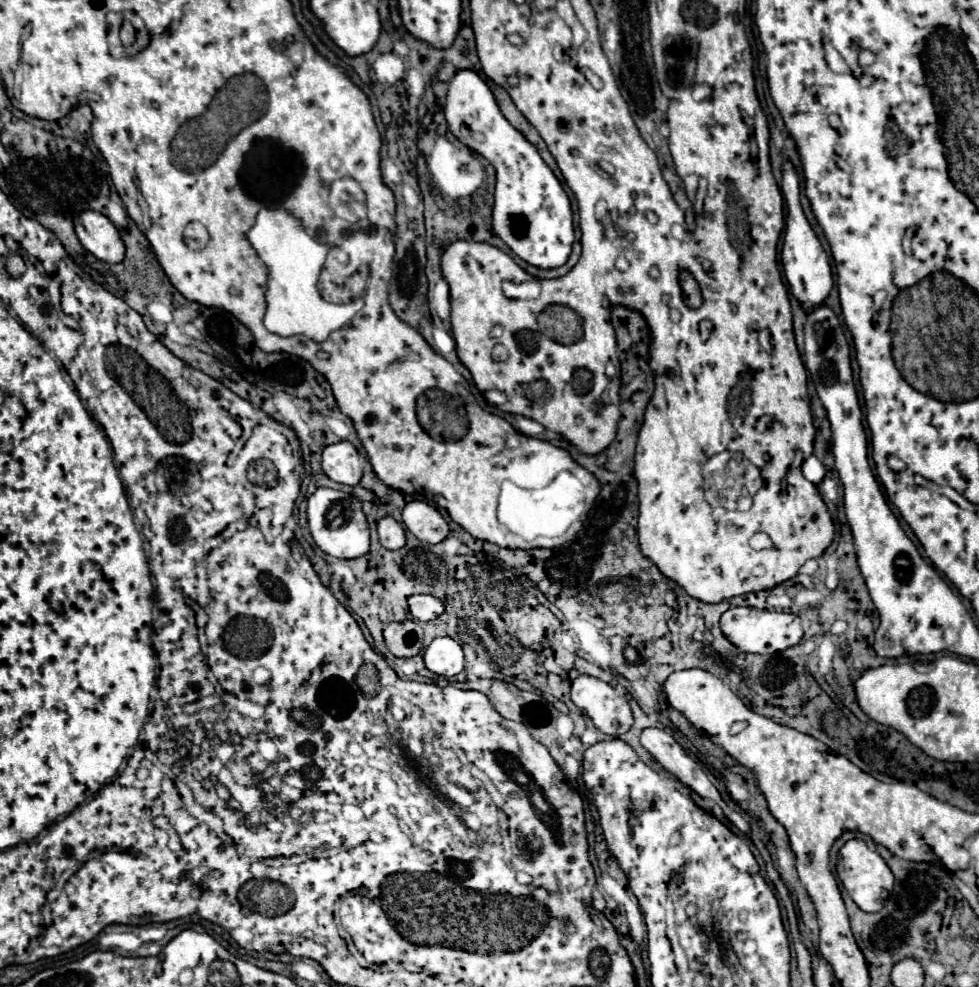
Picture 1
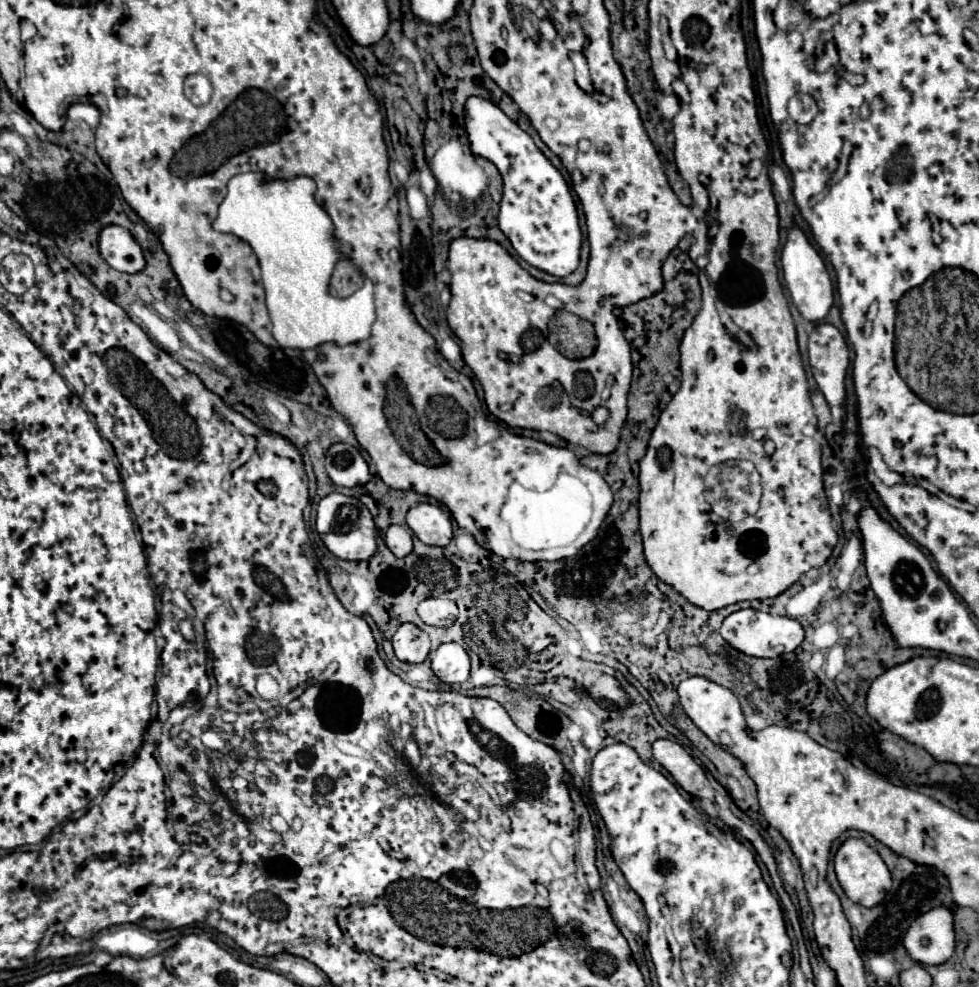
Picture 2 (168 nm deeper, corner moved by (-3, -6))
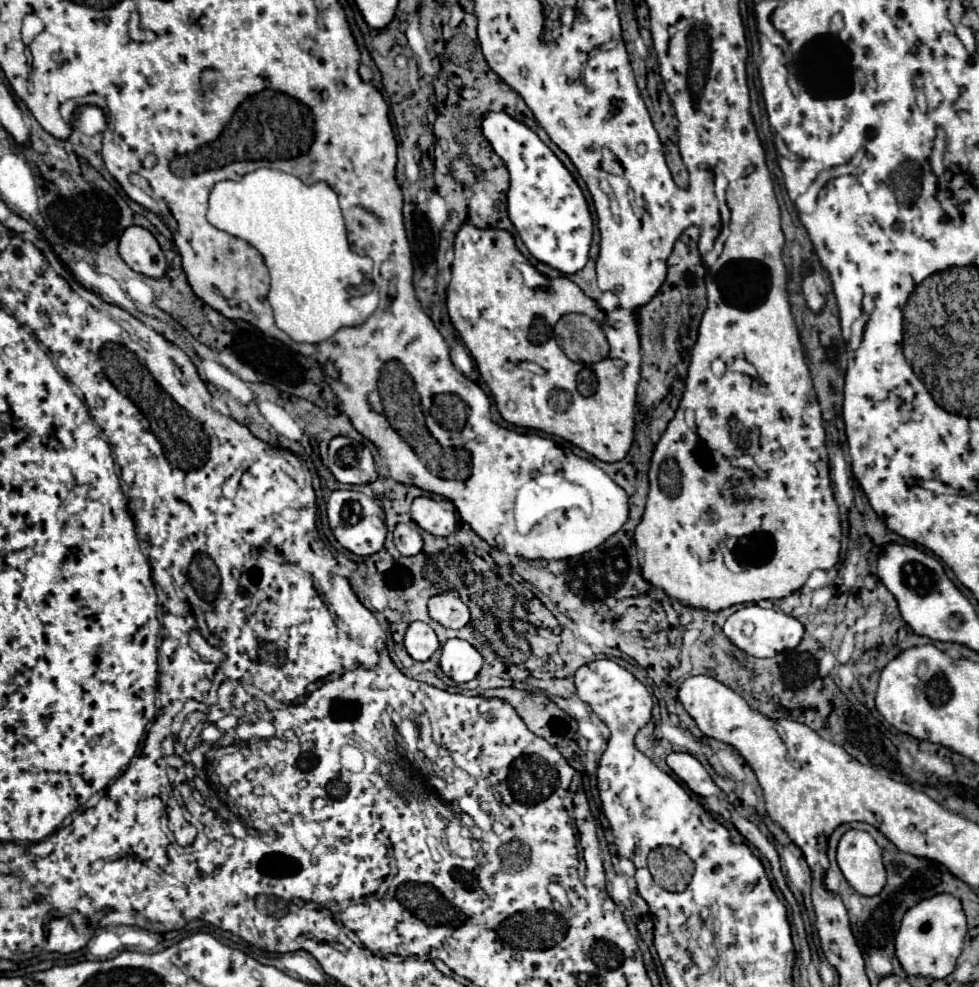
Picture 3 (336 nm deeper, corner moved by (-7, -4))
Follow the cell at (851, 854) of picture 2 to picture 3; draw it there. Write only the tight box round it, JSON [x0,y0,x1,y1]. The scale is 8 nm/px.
[837,829,887,897]

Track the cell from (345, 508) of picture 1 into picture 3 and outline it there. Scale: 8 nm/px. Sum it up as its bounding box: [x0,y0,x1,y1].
[327,489,387,555]

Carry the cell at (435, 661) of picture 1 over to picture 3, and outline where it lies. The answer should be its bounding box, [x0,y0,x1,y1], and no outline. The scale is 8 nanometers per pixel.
[439,639,483,683]

